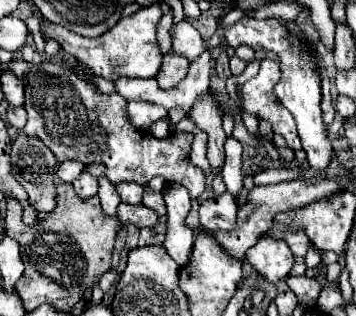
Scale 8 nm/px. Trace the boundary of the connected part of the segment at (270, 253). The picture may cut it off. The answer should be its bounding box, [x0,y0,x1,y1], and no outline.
[247,233,295,283]

